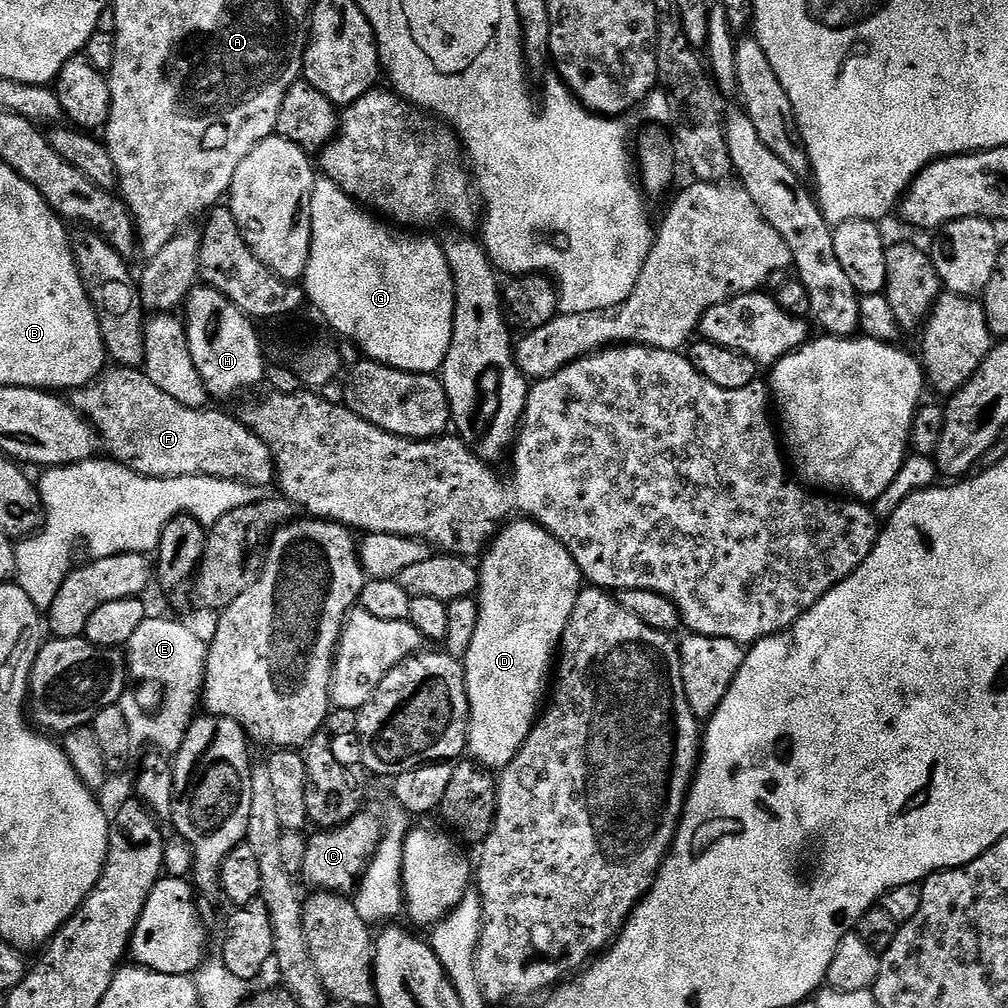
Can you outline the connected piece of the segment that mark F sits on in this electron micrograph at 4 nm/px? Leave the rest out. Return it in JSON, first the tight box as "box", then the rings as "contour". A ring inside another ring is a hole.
{"box":[70,366,276,490],"contour":[[[119,366],[109,367],[107,371],[103,373],[103,375],[93,380],[92,383],[87,384],[86,386],[82,386],[81,388],[75,389],[75,391],[71,393],[70,403],[72,407],[77,408],[80,411],[80,414],[86,417],[86,419],[90,423],[92,423],[93,426],[95,426],[96,433],[98,433],[101,438],[102,448],[104,452],[107,453],[107,455],[111,457],[111,459],[115,460],[117,464],[124,464],[130,470],[134,470],[135,472],[137,472],[138,474],[142,474],[143,476],[169,476],[170,478],[178,478],[179,476],[217,476],[218,478],[222,478],[223,480],[238,480],[241,484],[251,484],[253,487],[259,488],[261,490],[267,489],[267,484],[269,483],[271,485],[276,479],[276,463],[274,462],[274,458],[272,457],[272,452],[266,446],[266,442],[262,442],[262,438],[258,438],[258,434],[254,434],[249,430],[249,428],[247,428],[247,426],[245,426],[243,419],[236,417],[235,420],[234,417],[227,416],[227,414],[224,412],[212,412],[213,409],[211,407],[191,408],[190,406],[182,406],[182,402],[174,402],[174,398],[170,398],[170,394],[162,394],[162,390],[158,390],[158,386],[154,386],[154,382],[150,382],[150,378],[141,369],[121,368]]]}

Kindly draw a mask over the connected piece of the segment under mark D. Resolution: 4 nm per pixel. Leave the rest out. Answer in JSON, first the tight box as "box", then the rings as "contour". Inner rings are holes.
{"box":[462,518,582,770],"contour":[[[516,518],[505,523],[483,553],[478,567],[478,631],[474,633],[474,642],[470,642],[470,650],[462,657],[470,706],[467,751],[472,752],[472,758],[485,769],[503,770],[526,742],[542,711],[554,657],[582,591],[582,577],[578,562],[574,562],[570,550],[566,550],[566,546],[541,524],[527,518]]]}

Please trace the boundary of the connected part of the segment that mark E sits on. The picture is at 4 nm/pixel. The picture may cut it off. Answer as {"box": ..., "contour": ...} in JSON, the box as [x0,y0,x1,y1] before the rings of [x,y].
{"box":[120,618,208,754],"contour":[[[149,618],[134,630],[134,638],[126,645],[126,663],[128,665],[128,683],[120,695],[120,709],[126,717],[126,726],[130,726],[133,741],[149,740],[153,749],[164,754],[174,754],[182,746],[188,728],[198,712],[204,690],[204,667],[208,657],[208,644],[192,628],[179,624],[176,620],[155,620]]]}

